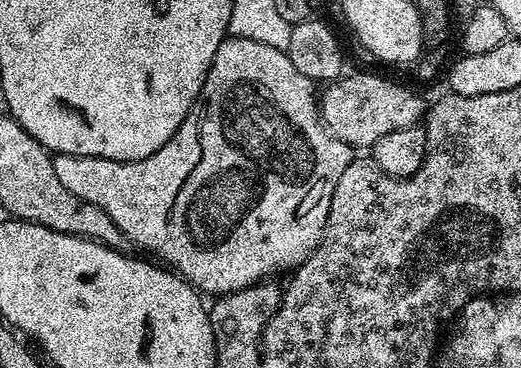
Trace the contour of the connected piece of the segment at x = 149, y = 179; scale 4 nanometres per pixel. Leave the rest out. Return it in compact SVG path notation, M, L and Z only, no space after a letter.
M227 36L216 48L216 56L212 60L212 68L208 68L208 76L204 80L204 88L199 92L194 107L188 112L184 124L152 156L135 162L117 162L107 158L93 158L92 156L72 156L71 154L54 154L56 177L72 196L84 200L88 204L96 204L96 208L104 208L108 216L112 216L112 224L120 228L127 243L139 246L147 255L159 254L161 261L178 277L190 283L195 290L206 296L221 296L255 286L257 282L273 279L274 274L281 270L287 272L305 262L306 257L320 244L322 233L326 230L328 212L332 204L332 192L336 192L336 184L340 175L348 164L353 162L356 154L350 145L335 138L320 121L320 102L316 97L316 83L314 79L304 76L296 64L292 64L289 53L285 50L268 48L268 44L259 44L256 40L244 40Z

